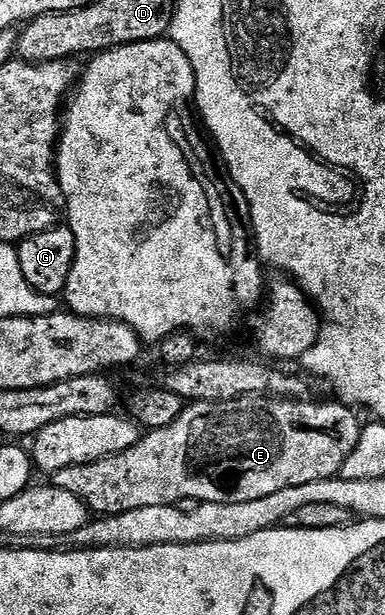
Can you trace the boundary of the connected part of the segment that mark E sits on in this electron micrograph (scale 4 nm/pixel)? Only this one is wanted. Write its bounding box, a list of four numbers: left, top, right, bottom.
[53,395,361,515]

